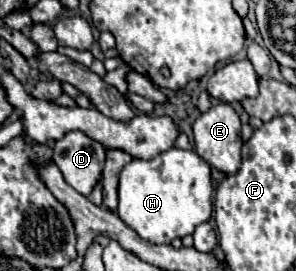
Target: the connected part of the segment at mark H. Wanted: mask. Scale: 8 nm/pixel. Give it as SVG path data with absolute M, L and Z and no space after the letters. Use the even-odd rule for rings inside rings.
M170 148L150 160L134 158L120 172L118 216L124 224L152 244L170 244L174 238L192 234L198 224L212 216L210 164L194 150Z

